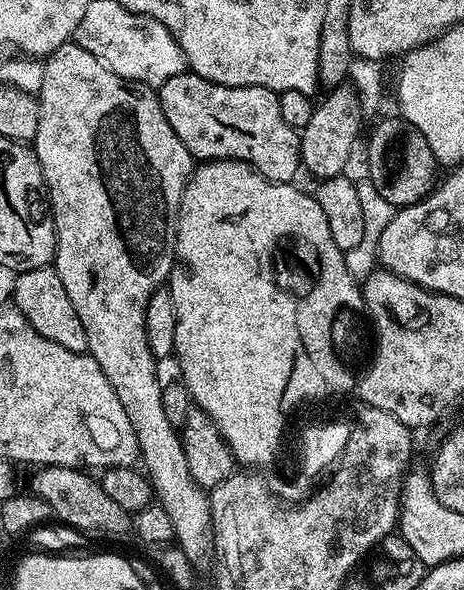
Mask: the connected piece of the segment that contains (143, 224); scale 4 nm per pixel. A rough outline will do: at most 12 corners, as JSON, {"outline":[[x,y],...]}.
{"outline":[[74,42],[33,141],[53,267],[196,573],[211,497],[145,310],[193,158],[156,89]]}

